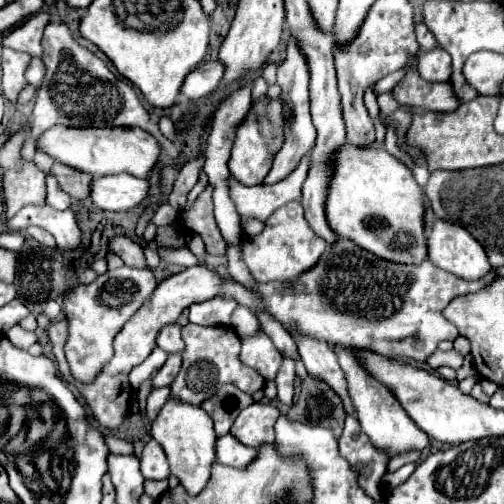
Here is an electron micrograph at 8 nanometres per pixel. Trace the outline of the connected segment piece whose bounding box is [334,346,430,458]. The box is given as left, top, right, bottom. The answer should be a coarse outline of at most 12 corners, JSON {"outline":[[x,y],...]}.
{"outline":[[334,346],[356,418],[388,458],[424,450],[430,438],[392,392]]}

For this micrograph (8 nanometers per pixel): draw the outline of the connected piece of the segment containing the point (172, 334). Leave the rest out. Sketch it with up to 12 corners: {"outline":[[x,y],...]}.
{"outline":[[180,326],[160,330],[156,344],[166,354],[182,354]]}

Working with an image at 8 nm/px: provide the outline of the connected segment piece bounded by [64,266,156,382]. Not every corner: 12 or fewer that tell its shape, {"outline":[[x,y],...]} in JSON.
{"outline":[[146,268],[108,270],[64,300],[66,358],[92,382],[152,298]]}

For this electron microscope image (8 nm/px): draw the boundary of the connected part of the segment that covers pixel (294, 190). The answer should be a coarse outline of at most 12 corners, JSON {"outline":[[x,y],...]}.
{"outline":[[298,168],[272,186],[228,180],[240,220],[268,220],[272,212],[302,198],[310,170]]}

